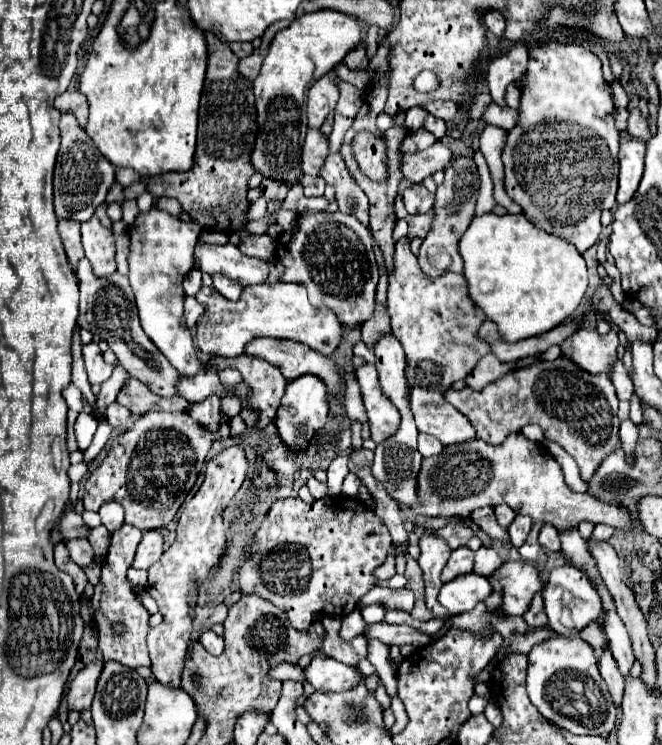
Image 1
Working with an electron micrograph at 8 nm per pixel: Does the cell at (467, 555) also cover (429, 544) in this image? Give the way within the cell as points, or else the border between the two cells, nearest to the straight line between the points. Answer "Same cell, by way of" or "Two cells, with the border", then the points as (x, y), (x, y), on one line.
Two cells, with the border (444, 583), (441, 579), (441, 572), (442, 569), (444, 569), (444, 567), (446, 566), (446, 563), (448, 562), (448, 559), (450, 558), (452, 551)

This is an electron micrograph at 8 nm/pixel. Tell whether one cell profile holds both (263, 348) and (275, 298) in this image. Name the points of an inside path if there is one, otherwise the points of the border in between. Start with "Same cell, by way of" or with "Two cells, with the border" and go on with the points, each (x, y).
Two cells, with the border (243, 354), (245, 346), (250, 341), (257, 340), (258, 337), (297, 341), (319, 352)

